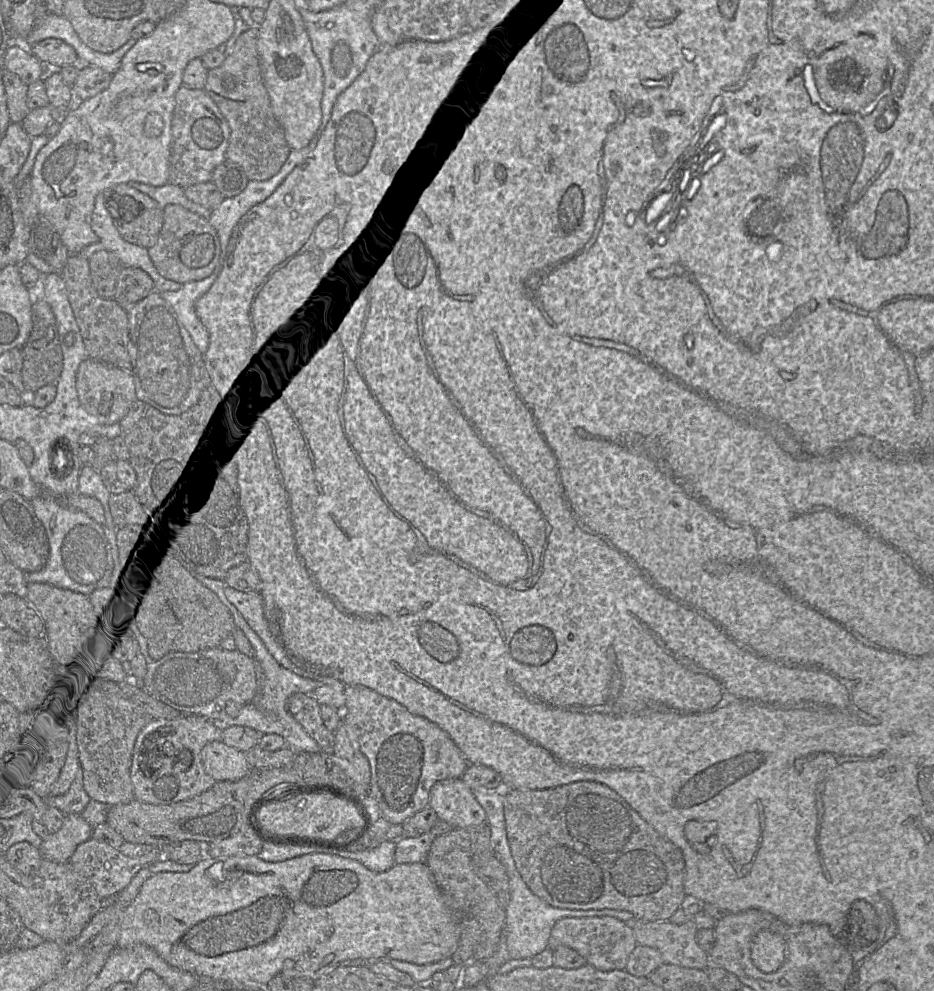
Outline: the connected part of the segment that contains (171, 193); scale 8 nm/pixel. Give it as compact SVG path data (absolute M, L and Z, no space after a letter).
M130 181L127 184L150 196L161 208L169 204L176 204L207 220L210 217L210 210L190 201L185 196L183 189L177 185L167 183L163 186L152 186L137 181Z

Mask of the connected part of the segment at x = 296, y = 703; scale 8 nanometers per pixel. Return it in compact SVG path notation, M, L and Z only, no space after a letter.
M312 694L291 695L287 699L286 709L324 752L330 752L333 755L334 732L324 725L320 704Z

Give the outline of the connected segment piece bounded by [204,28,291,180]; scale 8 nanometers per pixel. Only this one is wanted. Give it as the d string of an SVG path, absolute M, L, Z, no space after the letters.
M257 28L243 32L232 54L219 67L208 70L204 91L215 102L230 129L225 159L239 165L249 180L268 180L280 170L291 149L273 114L263 82L257 39Z

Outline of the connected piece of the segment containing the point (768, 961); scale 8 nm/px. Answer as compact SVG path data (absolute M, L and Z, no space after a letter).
M761 931L752 942L751 958L761 972L776 972L785 962L786 942L778 934Z

